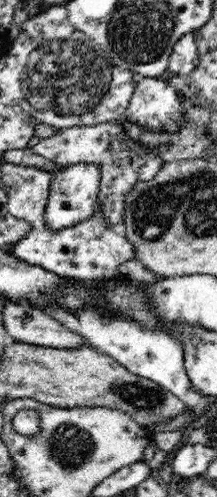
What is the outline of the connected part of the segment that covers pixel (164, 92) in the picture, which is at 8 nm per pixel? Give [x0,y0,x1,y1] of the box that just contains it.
[124,76,182,132]

